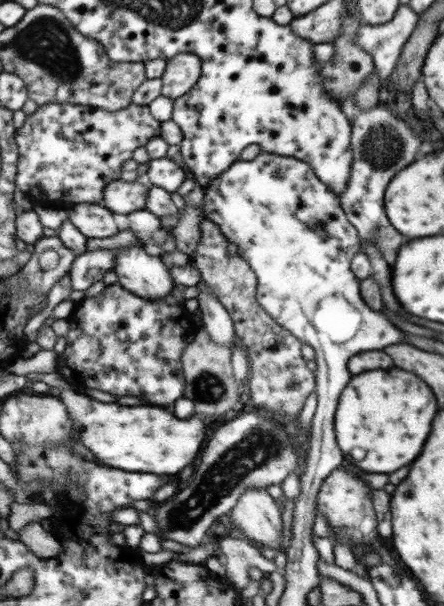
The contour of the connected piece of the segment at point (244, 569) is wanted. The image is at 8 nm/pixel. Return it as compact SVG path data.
M223 538L219 541L219 545L225 557L226 578L235 583L235 587L240 590L245 590L249 585L251 567L269 573L283 569L276 566L274 560L265 558L247 538Z

